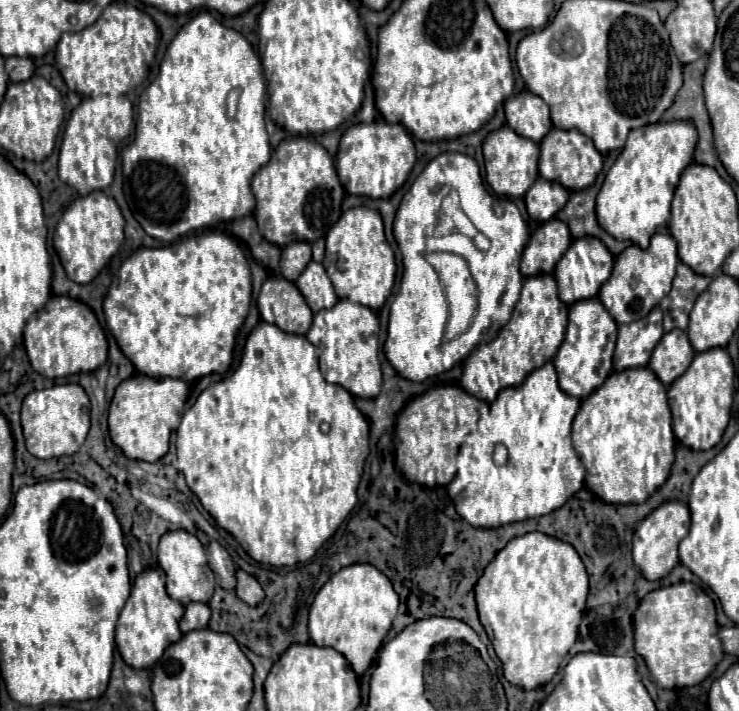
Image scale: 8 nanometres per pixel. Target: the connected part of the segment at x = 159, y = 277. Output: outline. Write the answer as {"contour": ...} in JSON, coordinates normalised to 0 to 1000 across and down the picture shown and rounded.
{"contour":[[[302,325],[261,328],[229,347],[185,350],[156,387],[139,435],[145,457],[183,519],[202,530],[242,530],[250,536],[283,525],[304,525],[315,508],[318,471],[340,426],[340,381],[319,336]]]}

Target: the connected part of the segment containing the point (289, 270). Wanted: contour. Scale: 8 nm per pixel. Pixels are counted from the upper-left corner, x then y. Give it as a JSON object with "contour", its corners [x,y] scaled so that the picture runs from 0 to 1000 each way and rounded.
{"contour":[[[399,339],[380,353],[380,387],[399,395],[413,373],[421,367],[421,345],[415,339]]]}

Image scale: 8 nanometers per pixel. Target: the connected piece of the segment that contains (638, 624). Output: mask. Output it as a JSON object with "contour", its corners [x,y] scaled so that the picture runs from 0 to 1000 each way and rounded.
{"contour":[[[935,817],[876,834],[857,862],[859,916],[873,927],[881,955],[897,966],[930,966],[949,961],[978,927],[976,902],[968,896],[973,879],[962,840]]]}

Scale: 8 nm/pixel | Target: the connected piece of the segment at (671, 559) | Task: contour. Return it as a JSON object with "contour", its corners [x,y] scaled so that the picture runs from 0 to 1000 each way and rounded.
{"contour":[[[900,705],[886,719],[881,719],[859,744],[857,752],[857,789],[867,800],[867,806],[886,817],[900,812],[919,792],[919,761],[932,750],[935,722],[924,705]]]}

